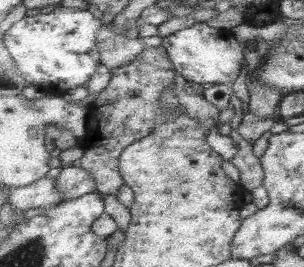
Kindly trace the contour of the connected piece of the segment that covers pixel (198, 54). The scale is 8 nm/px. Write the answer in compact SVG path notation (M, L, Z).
M196 22L190 28L167 36L161 47L168 52L176 71L186 81L195 84L232 84L241 76L243 62L246 61L243 48L231 30L219 30L205 23Z

